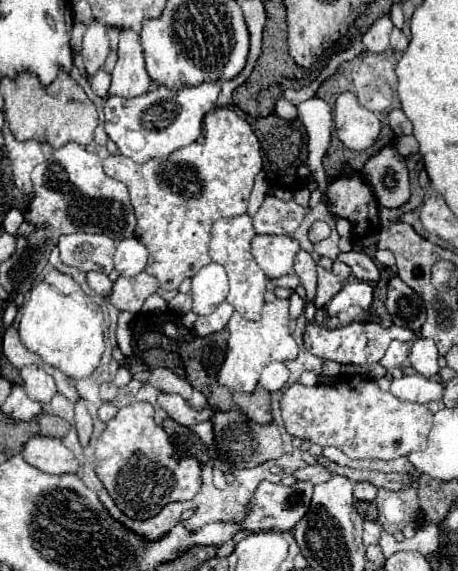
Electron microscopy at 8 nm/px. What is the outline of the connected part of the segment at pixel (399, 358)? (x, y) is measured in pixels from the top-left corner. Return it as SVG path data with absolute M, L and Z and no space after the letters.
M393 340L391 344L389 344L389 348L387 348L387 354L379 360L379 364L381 366L385 366L385 370L387 370L387 374L385 374L385 378L373 378L373 382L383 390L383 392L391 392L391 382L395 380L395 378L401 378L401 376L415 376L413 375L405 375L403 369L411 366L409 356L409 352L407 352L407 344L405 342L399 342L399 340Z

